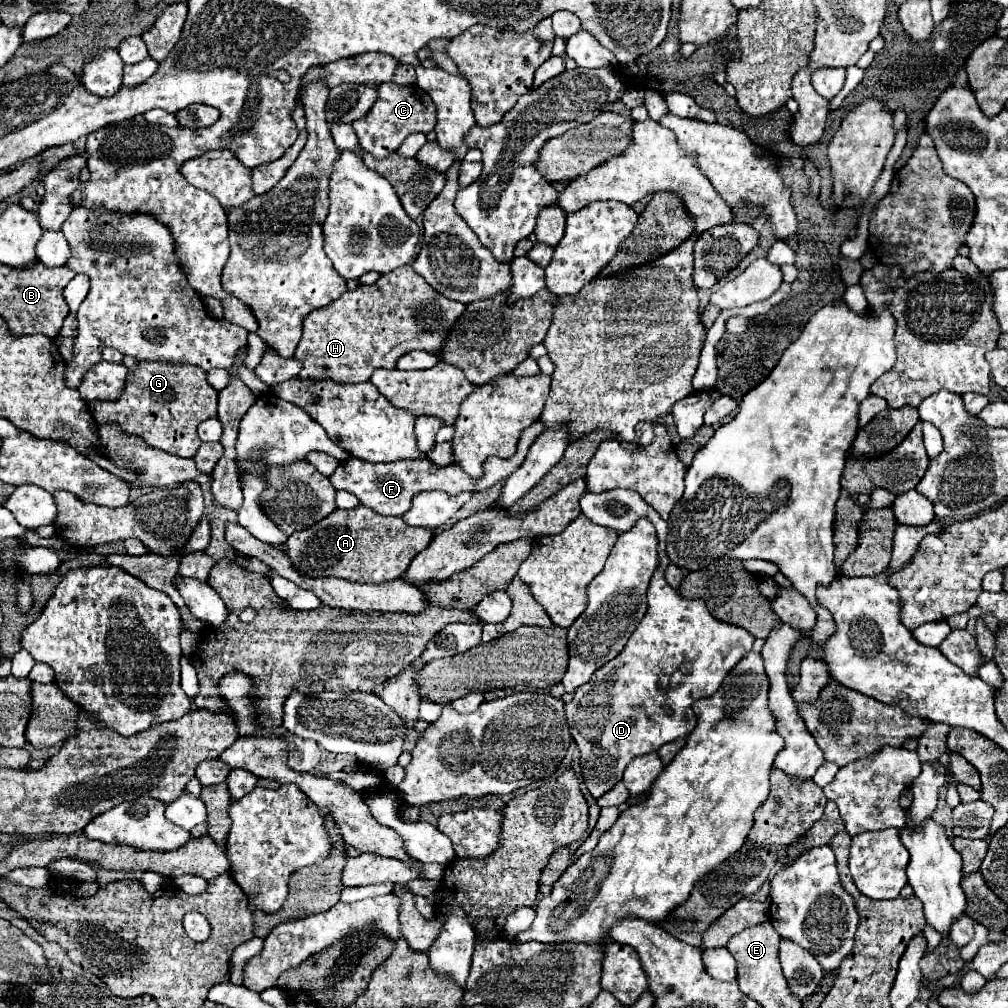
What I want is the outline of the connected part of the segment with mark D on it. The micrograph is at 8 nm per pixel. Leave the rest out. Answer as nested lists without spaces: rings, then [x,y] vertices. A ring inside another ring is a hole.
[[[612,489],[606,493],[598,493],[598,495],[586,491],[580,499],[580,507],[582,507],[582,513],[590,521],[594,521],[602,527],[616,529],[618,533],[632,529],[638,519],[646,517],[656,527],[658,541],[660,541],[660,559],[662,559],[658,563],[658,569],[648,587],[646,615],[642,617],[636,631],[630,635],[626,647],[612,661],[608,661],[602,669],[598,669],[588,683],[578,687],[574,691],[574,699],[564,705],[572,739],[576,741],[576,745],[580,749],[580,767],[582,767],[584,783],[586,783],[588,791],[592,793],[592,797],[598,799],[600,795],[604,795],[608,789],[612,789],[622,779],[622,773],[632,759],[658,751],[664,743],[686,737],[696,727],[694,715],[680,715],[678,711],[692,711],[690,705],[696,699],[714,695],[718,691],[720,683],[724,681],[724,677],[730,673],[730,669],[752,651],[754,637],[738,625],[716,621],[710,615],[710,611],[702,599],[686,599],[684,595],[680,595],[678,589],[672,589],[666,583],[664,573],[670,565],[670,559],[666,555],[668,527],[666,527],[666,521],[638,493],[634,493],[630,489]]]

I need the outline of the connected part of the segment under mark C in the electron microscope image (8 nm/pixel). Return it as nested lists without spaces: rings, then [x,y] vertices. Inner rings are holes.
[[[382,83],[378,87],[378,99],[374,107],[368,111],[368,115],[352,123],[360,139],[360,147],[366,153],[374,155],[376,159],[388,157],[412,133],[434,131],[434,125],[436,125],[436,105],[432,103],[430,95],[424,93],[418,85],[396,85],[396,83]]]

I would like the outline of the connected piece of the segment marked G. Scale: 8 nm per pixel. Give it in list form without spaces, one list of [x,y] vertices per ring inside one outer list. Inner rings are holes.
[[[138,363],[134,371],[128,373],[124,393],[118,401],[94,401],[90,403],[92,415],[98,423],[118,423],[126,433],[142,437],[150,447],[162,449],[178,457],[194,457],[200,447],[200,437],[196,433],[198,423],[216,417],[218,409],[218,391],[208,385],[206,371],[198,367],[176,367],[174,363]]]

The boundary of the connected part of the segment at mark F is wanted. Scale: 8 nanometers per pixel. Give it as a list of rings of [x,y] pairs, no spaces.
[[[538,421],[528,427],[528,431],[524,431],[524,435],[520,437],[520,447],[516,451],[516,455],[512,459],[500,459],[500,457],[488,457],[482,465],[484,475],[478,479],[472,479],[460,465],[446,465],[446,467],[438,467],[436,463],[432,463],[430,459],[406,459],[406,461],[394,461],[394,463],[368,463],[356,457],[348,457],[344,463],[338,465],[338,469],[330,475],[330,481],[336,489],[348,491],[352,495],[356,495],[360,499],[360,503],[364,507],[370,507],[372,511],[380,513],[380,515],[404,515],[410,507],[412,507],[412,499],[422,493],[422,491],[444,491],[448,495],[458,495],[462,491],[486,491],[492,485],[508,479],[508,475],[512,475],[522,463],[524,457],[530,449],[530,445],[534,443],[534,439],[538,437],[538,433],[544,431],[544,425],[540,425]]]

